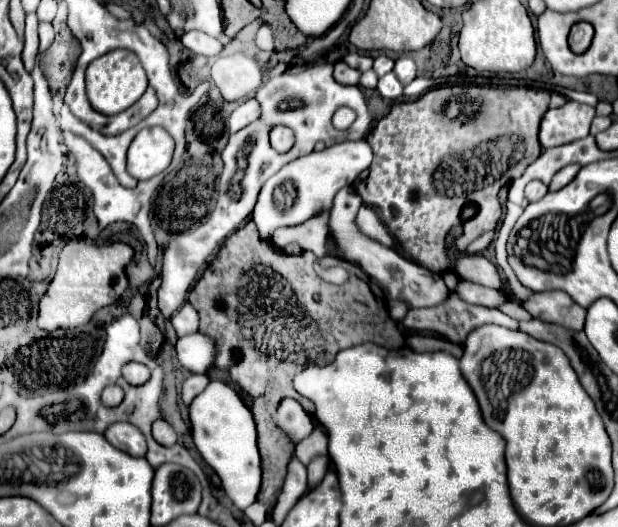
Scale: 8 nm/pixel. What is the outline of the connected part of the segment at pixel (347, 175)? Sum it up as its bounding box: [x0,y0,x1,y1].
[251,138,373,240]

